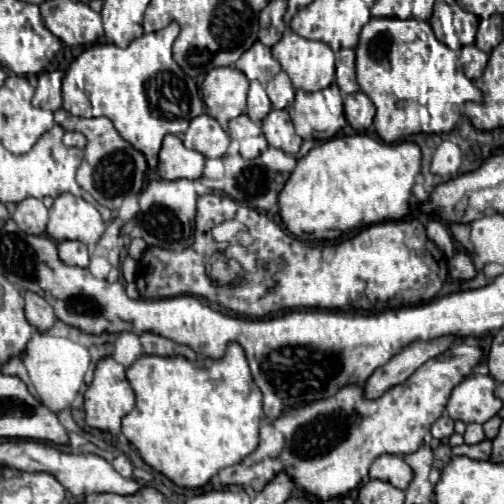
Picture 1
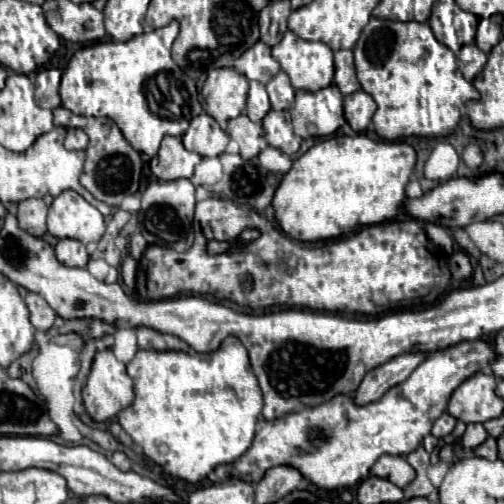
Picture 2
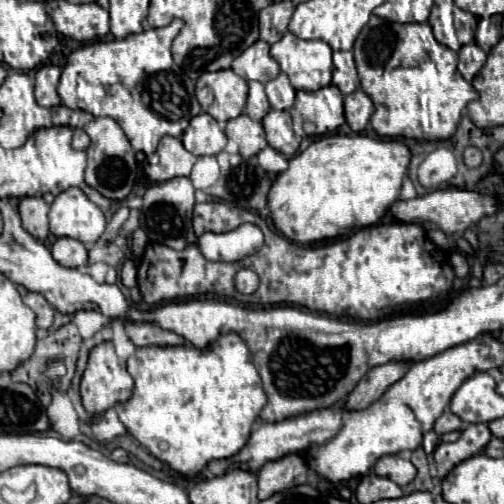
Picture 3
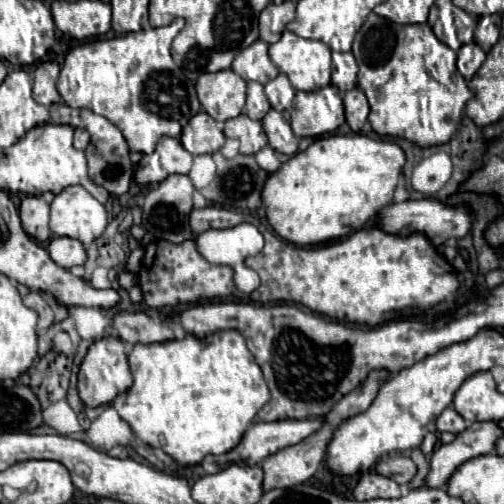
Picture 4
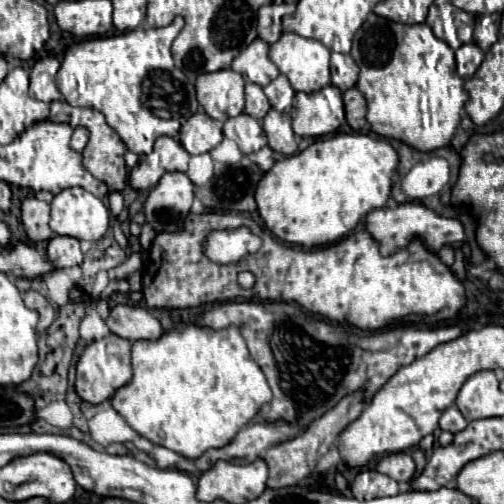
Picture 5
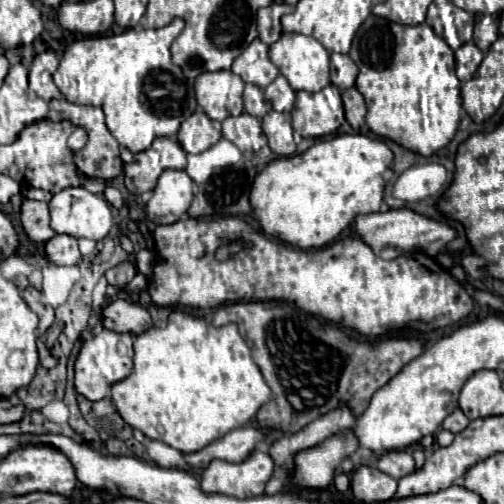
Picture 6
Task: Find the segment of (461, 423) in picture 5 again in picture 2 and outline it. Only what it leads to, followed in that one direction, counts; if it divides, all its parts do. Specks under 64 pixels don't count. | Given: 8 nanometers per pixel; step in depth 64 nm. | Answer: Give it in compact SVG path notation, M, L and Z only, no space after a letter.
M444 412L444 414L434 422L434 426L432 426L432 434L438 436L438 438L442 438L442 436L446 436L446 434L450 434L450 432L454 430L456 422L458 422L458 420L456 420L452 414Z

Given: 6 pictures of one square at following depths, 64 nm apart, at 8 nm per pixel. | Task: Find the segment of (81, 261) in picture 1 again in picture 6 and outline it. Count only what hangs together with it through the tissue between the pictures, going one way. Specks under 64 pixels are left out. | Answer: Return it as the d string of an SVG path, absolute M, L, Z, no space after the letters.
M56 234L46 242L46 258L58 266L72 266L82 260L78 240L68 234Z

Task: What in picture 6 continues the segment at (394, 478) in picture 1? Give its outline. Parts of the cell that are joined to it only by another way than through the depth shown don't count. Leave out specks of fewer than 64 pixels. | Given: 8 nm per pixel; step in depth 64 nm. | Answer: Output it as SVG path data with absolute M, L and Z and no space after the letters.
M390 450L380 456L378 468L392 478L402 478L414 470L414 460L406 450Z

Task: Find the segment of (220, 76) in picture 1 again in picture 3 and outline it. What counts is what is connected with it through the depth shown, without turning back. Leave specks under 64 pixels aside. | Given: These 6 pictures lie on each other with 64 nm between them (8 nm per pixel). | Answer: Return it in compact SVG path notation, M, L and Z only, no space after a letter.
M232 70L204 72L196 84L196 98L204 112L220 124L242 114L248 94L248 82Z

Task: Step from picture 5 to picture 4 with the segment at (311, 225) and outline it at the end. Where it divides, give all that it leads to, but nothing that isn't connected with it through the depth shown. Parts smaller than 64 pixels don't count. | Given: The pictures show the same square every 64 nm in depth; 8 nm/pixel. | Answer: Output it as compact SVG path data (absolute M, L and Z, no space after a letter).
M332 134L318 138L304 152L294 154L282 166L272 172L262 188L262 206L274 232L298 246L314 246L328 240L338 240L356 228L362 228L368 220L376 218L380 208L392 202L398 178L402 174L406 158L398 144L388 140L376 140L364 134Z

